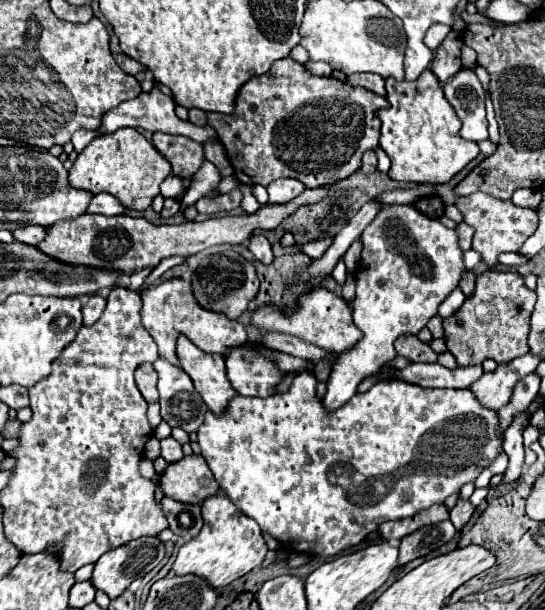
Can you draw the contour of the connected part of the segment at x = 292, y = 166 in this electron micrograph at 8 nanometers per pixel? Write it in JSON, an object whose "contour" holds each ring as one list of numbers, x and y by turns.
{"contour":[[286,57,280,59,270,73,252,77,240,87,234,101,234,113,224,115,210,111,206,115,208,125,216,131,220,143,224,145,234,167,234,175,240,183,268,187,280,177,294,177,312,189,332,185,338,179,352,175,360,167,362,153,378,147,380,119,376,117,376,109,380,107,388,107,384,97,364,87,352,87,334,77,310,75,304,65]]}

